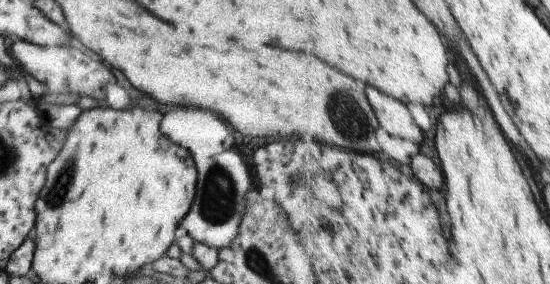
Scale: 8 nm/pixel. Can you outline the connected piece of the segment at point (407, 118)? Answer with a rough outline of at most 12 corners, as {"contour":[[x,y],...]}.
{"contour":[[366,87],[382,128],[421,144],[424,129],[398,97]]}

